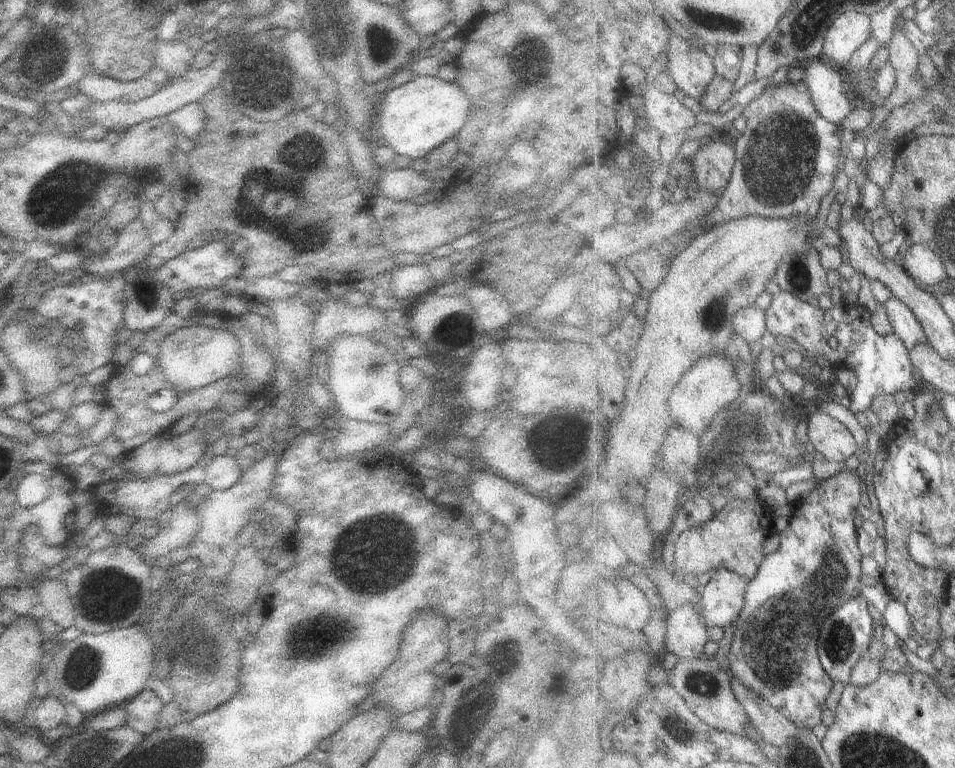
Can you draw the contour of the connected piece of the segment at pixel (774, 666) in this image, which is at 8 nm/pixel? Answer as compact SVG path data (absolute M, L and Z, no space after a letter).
M852 465L846 468L845 471L837 473L835 476L823 480L821 485L813 492L810 492L804 499L800 499L795 503L795 510L792 513L790 524L786 531L782 532L780 548L770 554L764 565L760 568L759 576L752 580L751 587L747 593L747 606L738 620L738 628L733 641L733 648L731 649L730 660L731 667L729 674L731 680L735 679L741 684L744 684L748 689L751 689L758 697L765 699L767 704L773 705L780 713L783 713L789 720L792 720L798 727L814 728L822 723L822 714L827 709L826 702L832 694L834 688L834 680L828 674L827 669L823 666L819 658L819 640L820 640L820 626L828 619L832 619L833 610L843 603L849 602L855 597L861 596L862 583L862 553L859 548L859 519L857 509L862 503L867 503L866 500L866 484L862 483L859 476L855 472Z

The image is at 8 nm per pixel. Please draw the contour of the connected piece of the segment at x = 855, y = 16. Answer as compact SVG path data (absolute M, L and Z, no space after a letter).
M849 11L826 32L826 43L819 59L847 66L855 53L872 37L872 18L864 12Z

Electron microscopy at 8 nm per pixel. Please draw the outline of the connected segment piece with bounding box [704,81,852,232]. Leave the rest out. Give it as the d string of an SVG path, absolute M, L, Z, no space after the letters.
M787 81L772 86L747 105L745 116L749 123L746 132L731 134L738 160L731 182L718 206L707 216L704 232L717 225L749 217L813 221L820 212L824 196L829 194L834 186L834 172L838 168L844 171L847 162L852 160L850 155L843 158L838 152L843 131L839 130L838 124L829 122L820 115L814 99L811 98L811 91L808 91L803 82Z

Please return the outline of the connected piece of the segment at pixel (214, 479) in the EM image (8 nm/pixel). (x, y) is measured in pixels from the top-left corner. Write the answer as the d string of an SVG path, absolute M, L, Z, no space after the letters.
M233 452L225 455L216 454L206 468L205 483L211 488L211 491L224 491L235 486L243 474Z

